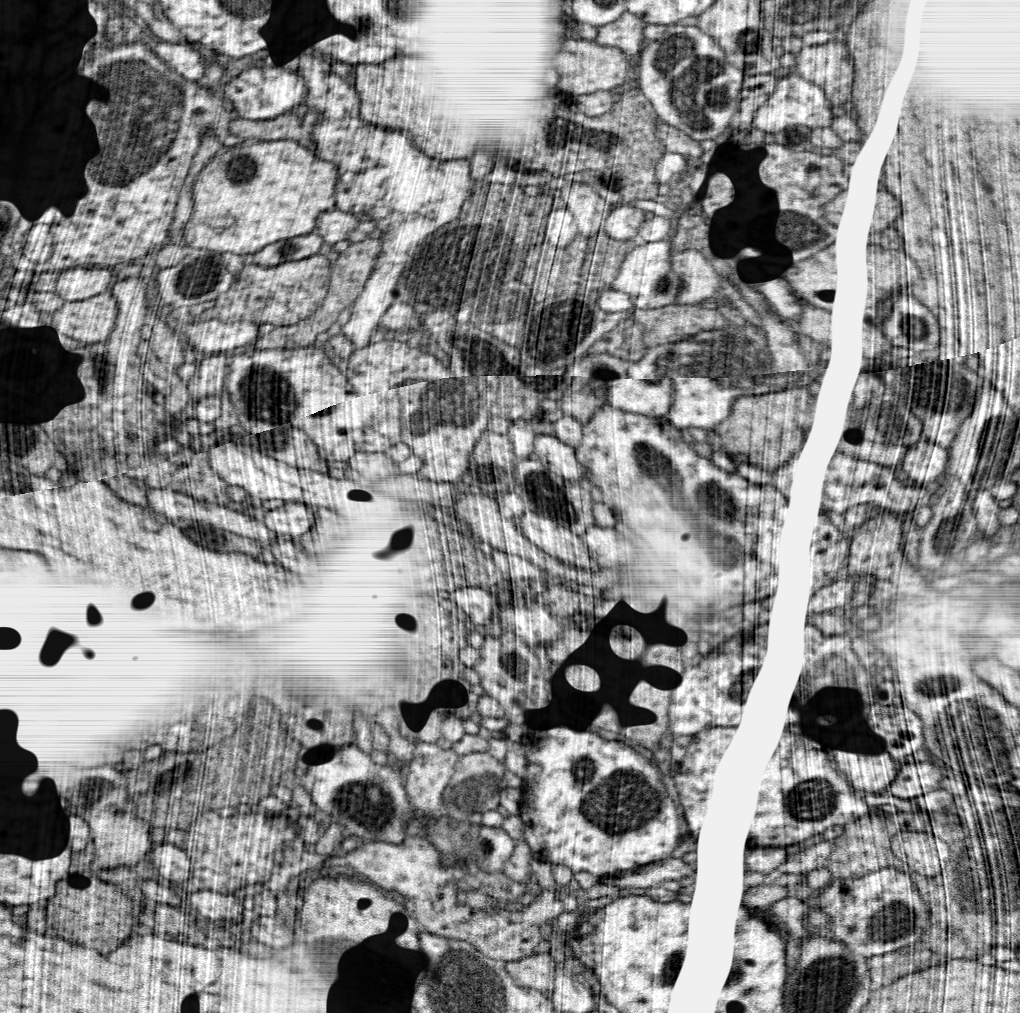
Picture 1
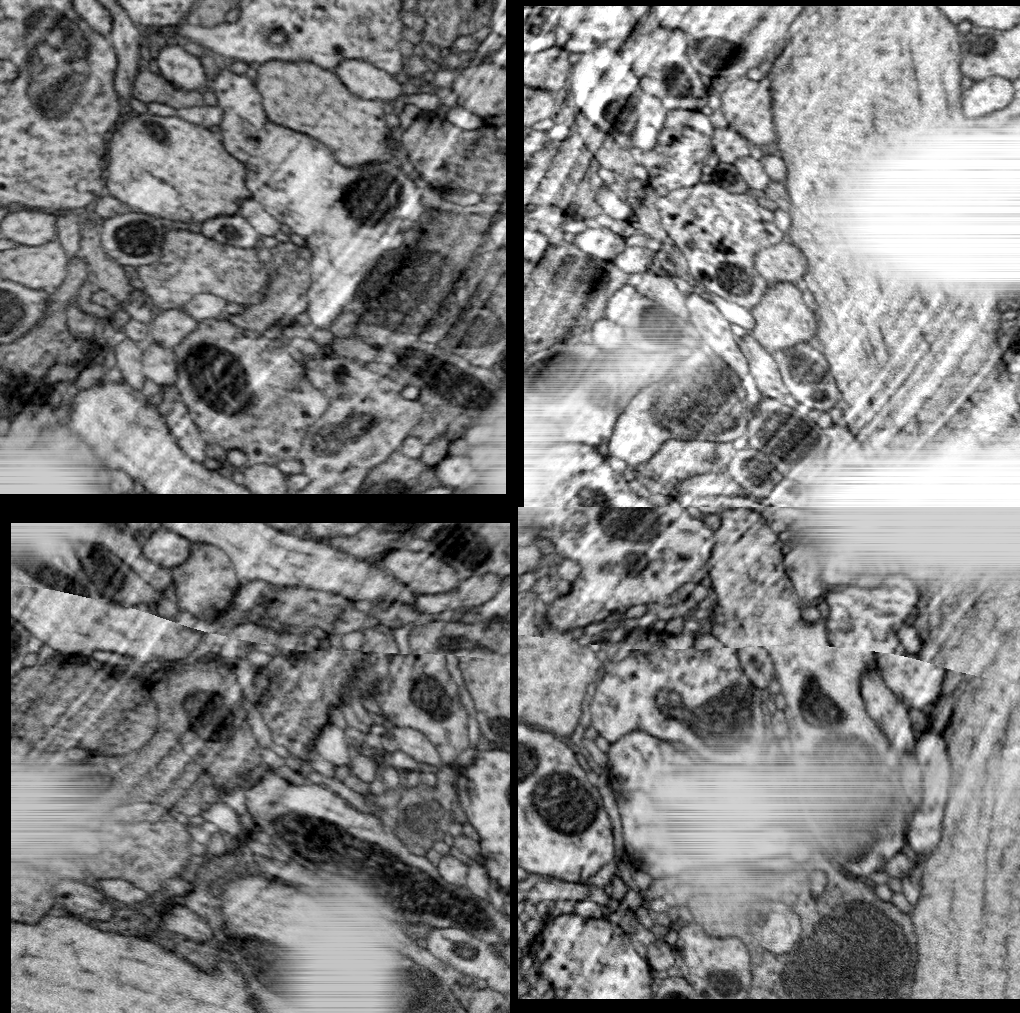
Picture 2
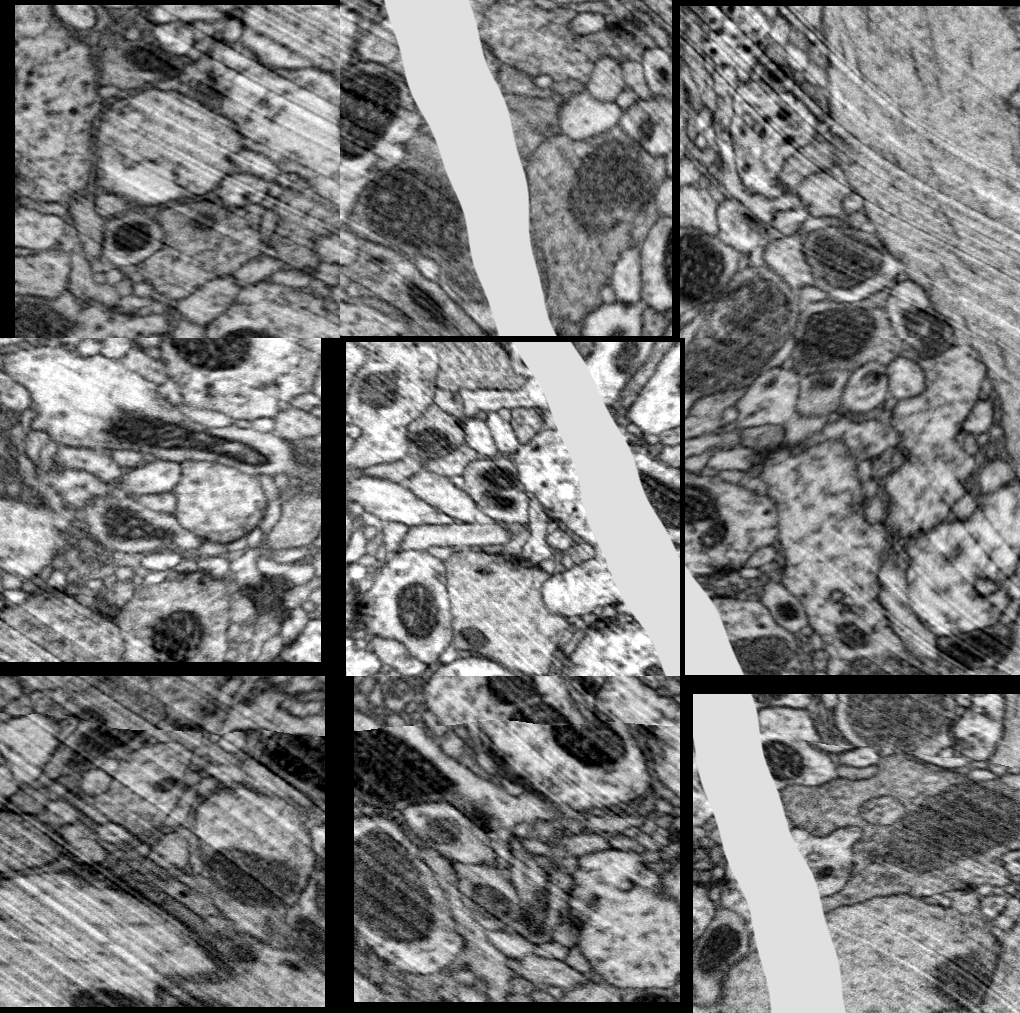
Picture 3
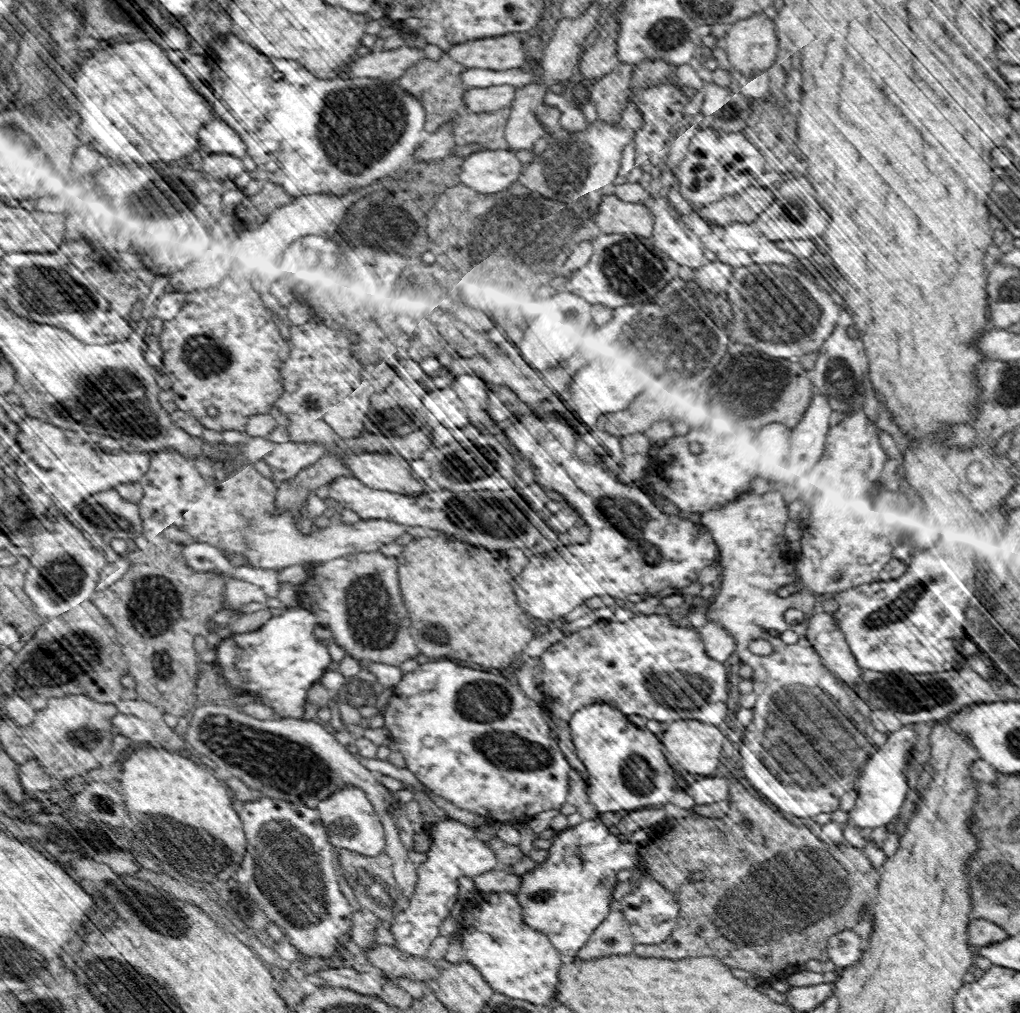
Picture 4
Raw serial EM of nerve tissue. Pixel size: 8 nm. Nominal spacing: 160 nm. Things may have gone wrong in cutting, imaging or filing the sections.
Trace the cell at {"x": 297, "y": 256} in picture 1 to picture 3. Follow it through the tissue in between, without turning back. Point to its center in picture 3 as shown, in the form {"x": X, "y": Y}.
{"x": 239, "y": 191}

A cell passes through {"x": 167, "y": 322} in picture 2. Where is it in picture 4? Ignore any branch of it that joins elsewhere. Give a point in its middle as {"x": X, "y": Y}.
{"x": 208, "y": 271}

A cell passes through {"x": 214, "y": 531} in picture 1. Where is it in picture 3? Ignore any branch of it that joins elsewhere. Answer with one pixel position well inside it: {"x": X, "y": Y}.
{"x": 117, "y": 523}

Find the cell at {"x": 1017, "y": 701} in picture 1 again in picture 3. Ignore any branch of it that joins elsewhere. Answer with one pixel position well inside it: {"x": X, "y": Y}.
{"x": 894, "y": 595}

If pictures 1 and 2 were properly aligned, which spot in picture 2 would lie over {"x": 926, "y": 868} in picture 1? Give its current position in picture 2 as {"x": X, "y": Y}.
{"x": 764, "y": 938}

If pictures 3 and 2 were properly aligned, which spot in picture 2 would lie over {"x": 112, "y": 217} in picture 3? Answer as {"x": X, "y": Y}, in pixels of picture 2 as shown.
{"x": 112, "y": 219}

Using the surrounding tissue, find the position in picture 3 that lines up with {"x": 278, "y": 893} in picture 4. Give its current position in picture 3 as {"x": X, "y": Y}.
{"x": 374, "y": 900}

